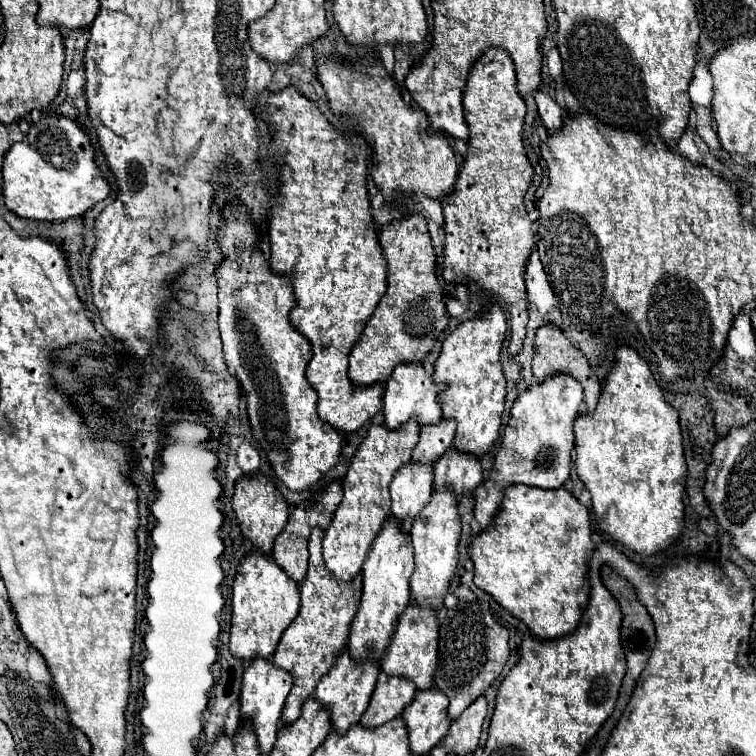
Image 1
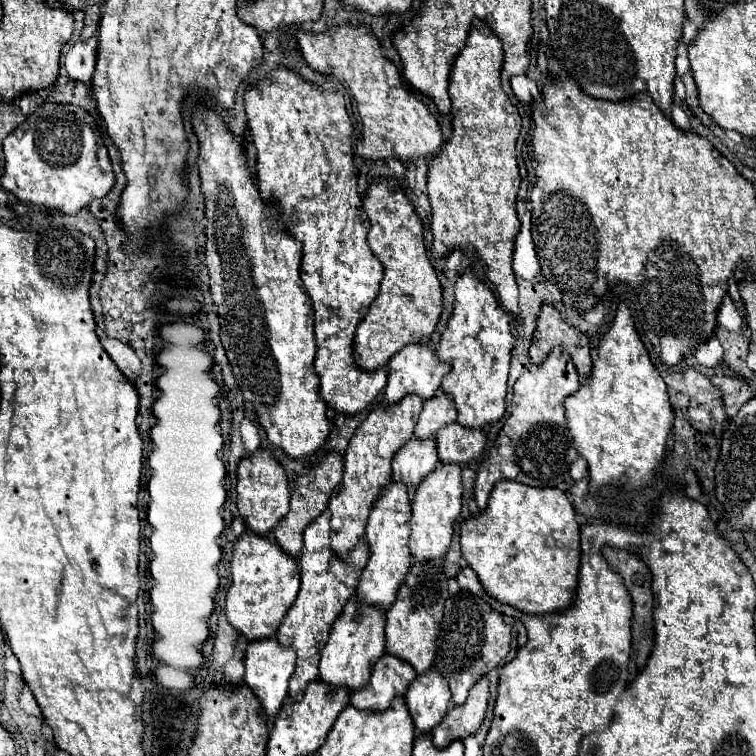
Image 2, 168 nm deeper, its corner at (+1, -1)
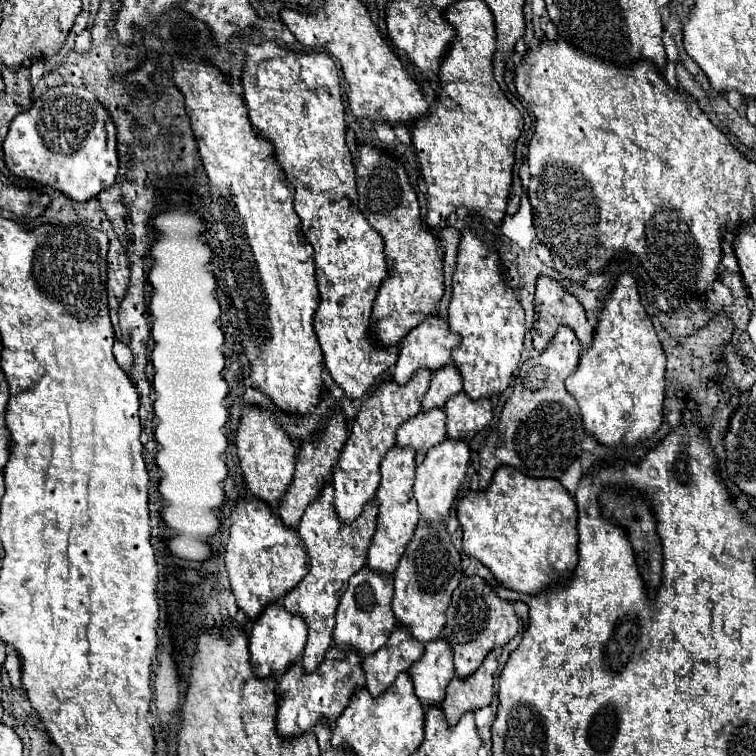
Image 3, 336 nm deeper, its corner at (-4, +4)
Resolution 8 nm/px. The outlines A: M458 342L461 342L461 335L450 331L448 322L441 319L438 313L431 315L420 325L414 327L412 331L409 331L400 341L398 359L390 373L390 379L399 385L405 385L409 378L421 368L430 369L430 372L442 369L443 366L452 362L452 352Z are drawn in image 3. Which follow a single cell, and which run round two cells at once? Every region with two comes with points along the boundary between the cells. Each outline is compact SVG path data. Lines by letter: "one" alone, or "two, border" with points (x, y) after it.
A: one

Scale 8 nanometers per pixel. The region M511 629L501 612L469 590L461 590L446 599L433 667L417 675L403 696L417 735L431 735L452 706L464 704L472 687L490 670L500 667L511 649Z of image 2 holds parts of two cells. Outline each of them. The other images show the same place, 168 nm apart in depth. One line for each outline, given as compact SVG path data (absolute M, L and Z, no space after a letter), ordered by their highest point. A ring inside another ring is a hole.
M461 590L446 599L433 667L448 681L452 706L464 704L472 687L490 670L500 667L511 649L511 629L501 612L469 590Z
M434 667L427 673L417 675L403 699L412 717L415 733L421 737L431 735L452 708L448 681L436 673Z

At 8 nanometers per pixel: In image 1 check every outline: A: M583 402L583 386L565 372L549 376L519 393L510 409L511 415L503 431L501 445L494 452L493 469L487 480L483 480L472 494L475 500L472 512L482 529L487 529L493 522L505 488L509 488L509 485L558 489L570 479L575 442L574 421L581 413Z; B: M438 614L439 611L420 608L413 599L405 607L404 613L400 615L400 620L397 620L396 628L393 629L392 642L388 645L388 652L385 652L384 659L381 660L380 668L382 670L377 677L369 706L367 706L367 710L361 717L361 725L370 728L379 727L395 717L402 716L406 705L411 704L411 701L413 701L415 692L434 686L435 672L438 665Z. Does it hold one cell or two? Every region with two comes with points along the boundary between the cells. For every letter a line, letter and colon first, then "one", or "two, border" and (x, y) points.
A: one
B: two, border (382, 670), (388, 674), (404, 676), (418, 689)

